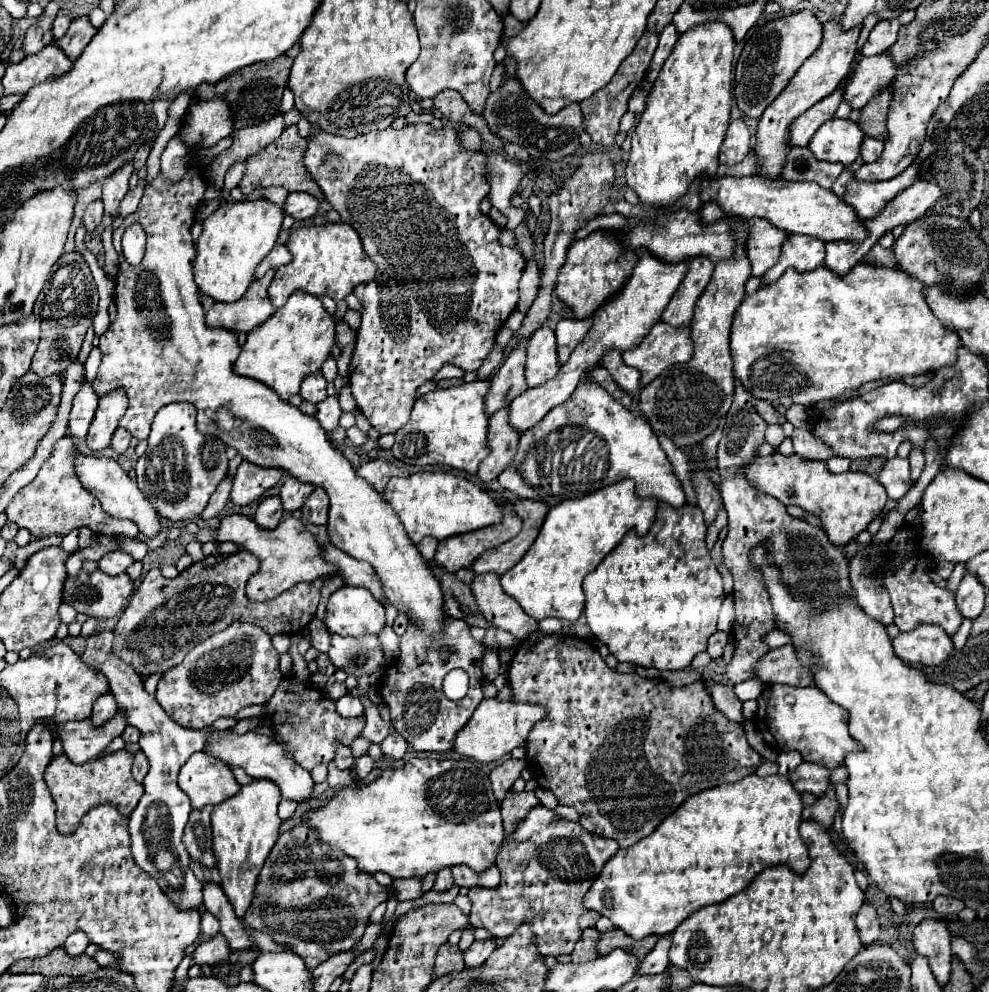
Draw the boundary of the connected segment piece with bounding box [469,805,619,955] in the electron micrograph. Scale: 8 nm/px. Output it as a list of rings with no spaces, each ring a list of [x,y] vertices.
[[[537,805],[517,831],[505,837],[497,855],[501,885],[497,889],[469,889],[473,927],[483,927],[495,937],[511,937],[513,931],[527,923],[533,929],[537,951],[541,955],[571,954],[582,929],[595,927],[597,919],[583,919],[583,897],[599,877],[603,865],[619,851],[617,841],[585,831],[579,823],[559,817],[555,811]]]

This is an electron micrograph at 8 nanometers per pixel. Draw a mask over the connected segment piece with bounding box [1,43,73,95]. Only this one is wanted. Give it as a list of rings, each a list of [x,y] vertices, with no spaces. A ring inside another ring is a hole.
[[[47,45],[35,55],[27,55],[21,63],[9,65],[1,83],[5,95],[21,93],[25,95],[33,85],[67,73],[73,67],[73,61],[55,45]]]

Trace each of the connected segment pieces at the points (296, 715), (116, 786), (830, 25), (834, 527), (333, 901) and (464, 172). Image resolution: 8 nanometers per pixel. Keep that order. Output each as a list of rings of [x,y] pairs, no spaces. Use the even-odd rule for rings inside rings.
[[[285,677],[281,685],[277,687],[277,693],[271,697],[271,701],[265,705],[265,711],[261,717],[243,719],[233,727],[233,733],[247,733],[257,731],[261,723],[269,723],[275,735],[283,739],[283,743],[293,753],[295,761],[311,771],[317,763],[329,763],[335,757],[335,745],[351,745],[365,727],[365,717],[341,717],[335,709],[335,701],[313,687],[311,683],[297,683],[291,677]]]
[[[125,749],[115,751],[103,759],[87,761],[83,765],[73,765],[65,755],[55,757],[45,769],[45,783],[57,805],[57,829],[61,833],[73,833],[79,827],[81,817],[101,803],[113,803],[121,815],[129,817],[143,795],[143,785],[137,783],[131,775],[131,763],[133,755]]]
[[[831,19],[831,21],[823,23],[823,41],[821,41],[819,49],[813,53],[813,57],[809,57],[809,61],[805,61],[805,65],[801,65],[801,69],[795,73],[793,81],[789,81],[789,85],[785,87],[785,93],[781,93],[781,97],[777,97],[777,101],[773,101],[773,105],[769,105],[769,109],[765,109],[763,117],[759,119],[759,127],[757,127],[759,143],[755,147],[759,165],[761,165],[759,175],[763,175],[763,177],[781,175],[783,161],[789,151],[787,129],[789,129],[791,121],[795,121],[797,115],[805,113],[811,105],[815,105],[823,97],[831,95],[841,85],[841,81],[849,75],[849,69],[851,69],[855,53],[857,53],[859,31],[861,29],[849,29],[849,31],[841,29],[839,19]]]
[[[779,453],[757,457],[745,465],[745,477],[763,493],[779,499],[783,505],[797,505],[819,517],[823,531],[835,547],[845,547],[855,541],[861,531],[885,509],[887,491],[881,483],[865,473],[829,473],[823,461],[803,461],[799,455],[783,457]]]
[[[297,825],[291,831],[279,835],[277,843],[273,845],[259,873],[251,907],[247,909],[243,919],[251,929],[269,933],[277,943],[289,945],[293,951],[297,951],[299,957],[303,957],[309,969],[315,969],[317,965],[321,965],[321,961],[327,961],[337,951],[349,949],[363,937],[371,911],[379,903],[383,903],[387,895],[387,887],[381,887],[369,873],[359,871],[357,861],[341,853],[341,849],[325,845],[317,837],[315,829],[307,825]],[[337,867],[351,867],[351,871],[337,875]]]
[[[409,125],[403,129],[385,129],[385,131],[371,131],[367,135],[359,135],[353,139],[345,137],[335,137],[319,127],[315,127],[313,139],[309,141],[307,153],[305,153],[305,167],[317,181],[317,185],[323,189],[325,199],[331,203],[331,207],[341,215],[341,221],[349,223],[361,237],[363,249],[369,255],[369,259],[377,265],[377,275],[373,281],[357,285],[355,287],[355,297],[361,303],[361,327],[357,331],[357,343],[355,343],[355,353],[349,365],[349,387],[355,395],[355,401],[359,405],[359,411],[369,419],[369,423],[379,431],[379,433],[395,433],[409,421],[411,407],[415,403],[413,395],[417,387],[429,379],[443,367],[443,365],[455,365],[463,371],[477,371],[485,357],[491,353],[495,345],[495,335],[503,327],[505,319],[515,311],[517,307],[517,285],[525,267],[523,255],[515,247],[503,247],[499,243],[499,227],[491,221],[491,217],[481,215],[479,203],[489,191],[489,183],[485,179],[485,157],[481,153],[469,153],[469,151],[459,151],[459,139],[457,131],[451,125],[443,125],[441,129],[433,129],[431,125]]]

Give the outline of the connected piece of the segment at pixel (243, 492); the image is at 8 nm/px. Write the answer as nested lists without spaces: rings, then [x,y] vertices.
[[[241,461],[235,481],[233,481],[233,489],[231,489],[231,503],[237,507],[251,505],[267,489],[277,485],[281,475],[283,475],[281,469],[265,469],[249,461]]]

